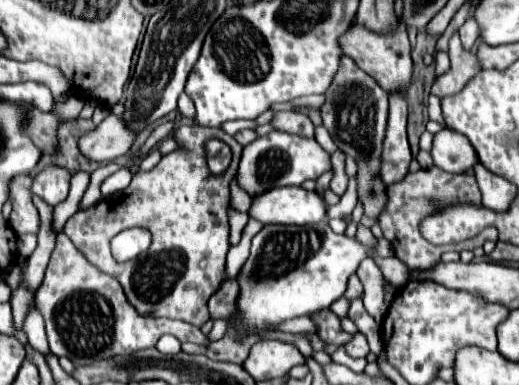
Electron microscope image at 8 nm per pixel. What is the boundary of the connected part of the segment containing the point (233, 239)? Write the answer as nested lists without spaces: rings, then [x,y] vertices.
[[[231,205],[228,209],[228,222],[230,226],[229,242],[231,246],[238,244],[242,231],[248,223],[249,215],[234,210]]]

